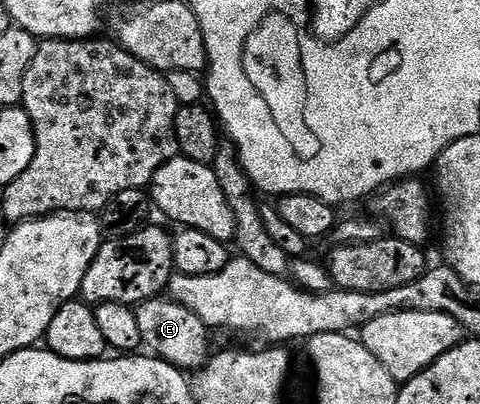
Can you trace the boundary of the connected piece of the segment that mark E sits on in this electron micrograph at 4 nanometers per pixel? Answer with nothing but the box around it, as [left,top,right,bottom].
[136,295,212,371]

